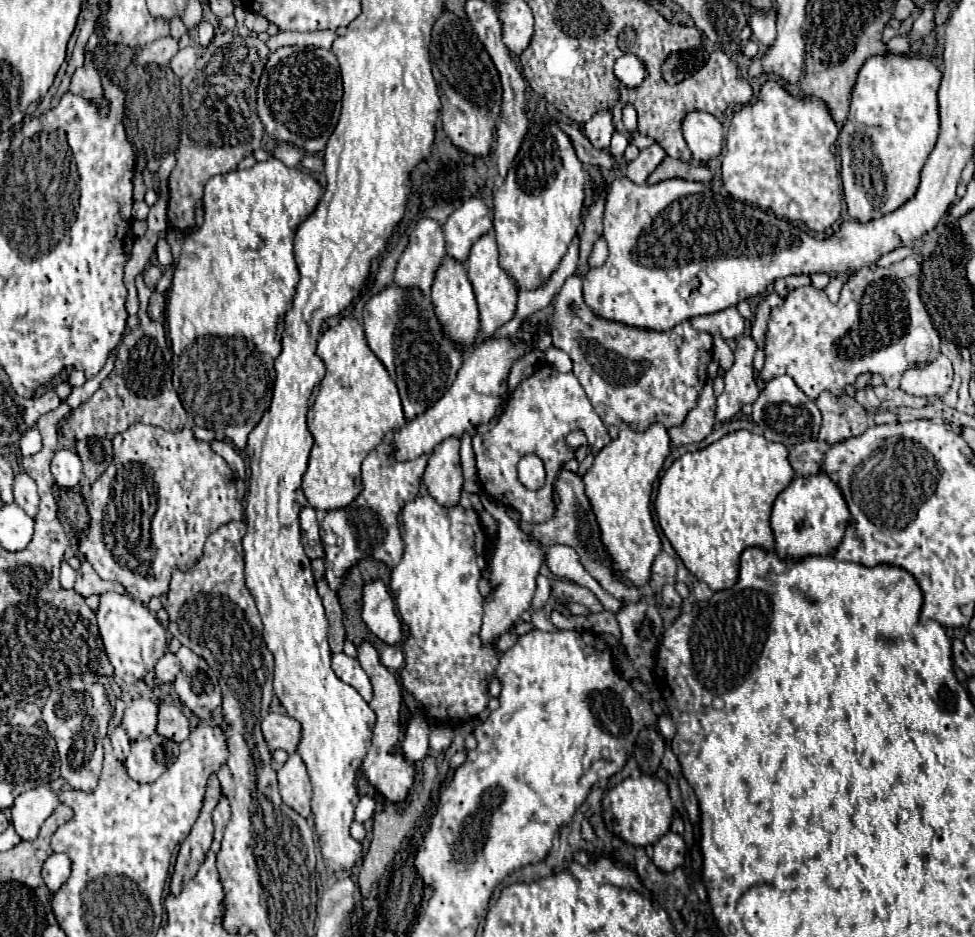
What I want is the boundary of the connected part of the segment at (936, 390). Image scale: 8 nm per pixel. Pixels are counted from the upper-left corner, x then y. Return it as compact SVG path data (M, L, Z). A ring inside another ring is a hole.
M938 355L936 361L932 361L926 367L908 369L900 381L902 391L926 399L946 395L950 385L952 385L952 363L946 355Z

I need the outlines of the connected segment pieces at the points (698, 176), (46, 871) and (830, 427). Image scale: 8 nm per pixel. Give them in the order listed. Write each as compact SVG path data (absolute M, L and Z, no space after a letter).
M664 157L662 163L654 169L654 173L648 177L646 183L654 185L666 179L686 179L686 181L700 181L700 183L708 183L712 181L712 171L708 167L700 167L700 165L692 165L692 163L684 163L672 157Z
M54 853L52 857L46 859L44 867L42 867L42 879L46 883L46 887L56 893L70 877L70 859L62 853Z
M826 391L816 399L816 405L822 411L822 427L818 439L828 445L836 445L838 441L862 435L868 429L866 409L850 395L836 397Z

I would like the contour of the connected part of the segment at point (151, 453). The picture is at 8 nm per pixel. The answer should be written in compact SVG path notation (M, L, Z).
M136 423L128 431L116 435L112 443L114 461L110 471L102 473L90 489L86 499L90 527L78 547L102 579L124 585L134 599L148 605L152 597L164 597L168 593L170 575L176 567L188 569L200 559L210 533L220 529L224 523L242 519L244 511L236 499L236 485L230 467L210 449L208 443L198 441L188 425L178 433L170 433L160 427Z

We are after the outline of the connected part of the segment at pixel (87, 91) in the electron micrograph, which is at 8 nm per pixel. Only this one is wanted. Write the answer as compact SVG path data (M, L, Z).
M84 63L82 67L78 67L78 69L74 71L72 81L70 81L70 93L82 95L82 97L86 97L86 99L96 101L98 105L104 105L98 69L96 69L92 63Z

